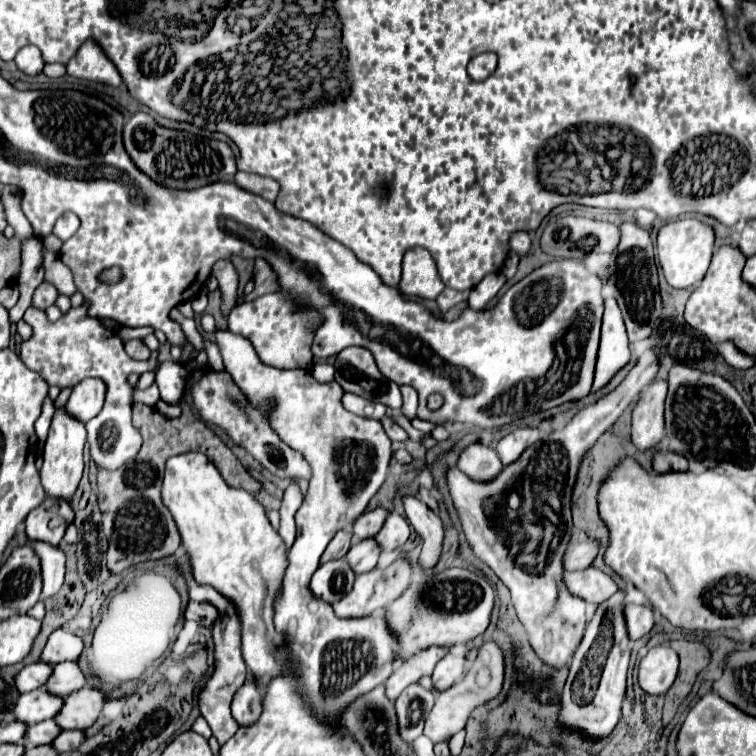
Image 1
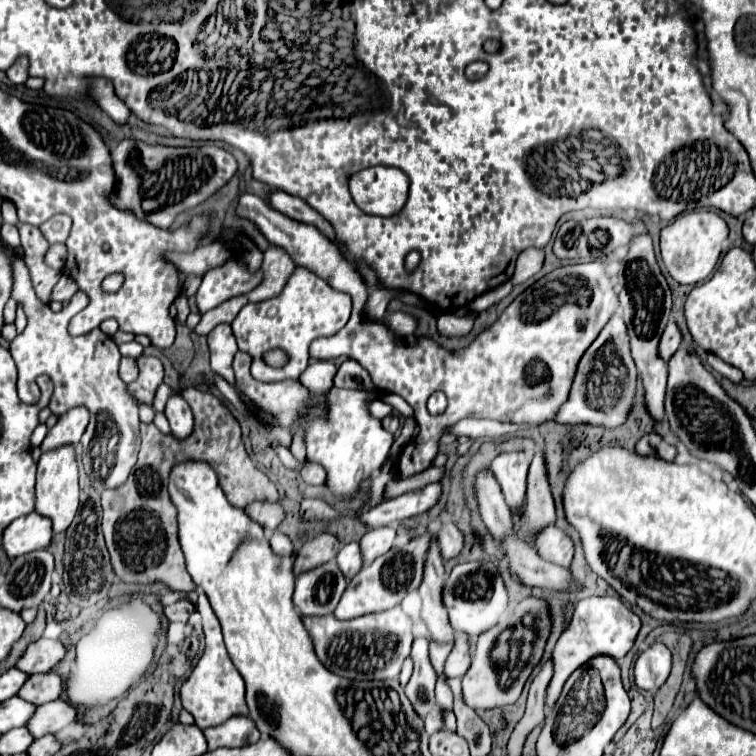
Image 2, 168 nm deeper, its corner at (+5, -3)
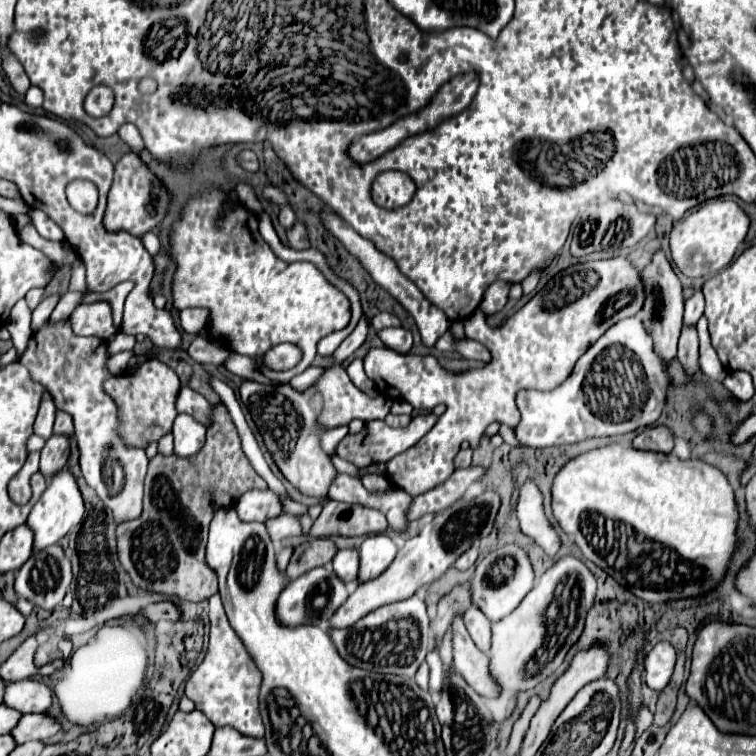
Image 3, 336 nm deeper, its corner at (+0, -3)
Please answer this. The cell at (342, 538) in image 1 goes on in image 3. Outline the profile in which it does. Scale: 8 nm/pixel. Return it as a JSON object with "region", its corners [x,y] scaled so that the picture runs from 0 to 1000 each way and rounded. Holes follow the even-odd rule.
{"region":[[[415,713],[394,721],[386,731],[386,739],[381,745],[378,761],[381,766],[392,766],[394,761],[402,761],[405,755],[415,750],[426,750],[437,745],[444,734],[444,721],[437,713]]]}

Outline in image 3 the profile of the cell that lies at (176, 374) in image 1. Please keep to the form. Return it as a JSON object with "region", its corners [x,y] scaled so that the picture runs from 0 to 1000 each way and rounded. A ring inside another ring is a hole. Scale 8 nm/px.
{"region":[[[238,546],[230,557],[230,599],[235,604],[254,604],[259,602],[272,583],[272,567],[265,560],[257,560],[249,549]]]}

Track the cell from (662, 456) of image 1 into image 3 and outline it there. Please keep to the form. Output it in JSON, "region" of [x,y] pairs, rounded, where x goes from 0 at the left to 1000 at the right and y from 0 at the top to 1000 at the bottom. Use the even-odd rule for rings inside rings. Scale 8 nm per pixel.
{"region":[[[862,565],[862,567],[854,567],[847,575],[841,575],[836,589],[849,597],[886,599],[892,591],[892,578],[884,565]]]}

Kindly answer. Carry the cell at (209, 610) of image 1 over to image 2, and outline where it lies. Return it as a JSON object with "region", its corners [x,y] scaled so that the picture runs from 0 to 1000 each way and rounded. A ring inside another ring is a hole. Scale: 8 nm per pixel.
{"region":[[[239,792],[239,795],[218,803],[218,813],[221,813],[224,821],[247,824],[247,811],[258,811],[258,800],[253,795],[247,795],[247,792]]]}

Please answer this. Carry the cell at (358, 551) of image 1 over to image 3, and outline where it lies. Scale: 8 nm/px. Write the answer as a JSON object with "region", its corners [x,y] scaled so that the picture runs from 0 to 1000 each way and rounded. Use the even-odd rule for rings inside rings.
{"region":[[[452,726],[444,731],[439,742],[442,758],[455,769],[455,774],[468,776],[474,763],[474,729],[471,726]]]}

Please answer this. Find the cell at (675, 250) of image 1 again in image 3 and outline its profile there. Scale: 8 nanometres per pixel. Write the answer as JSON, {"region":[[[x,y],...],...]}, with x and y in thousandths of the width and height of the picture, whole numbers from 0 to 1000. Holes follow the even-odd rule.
{"region":[[[939,263],[934,274],[926,274],[897,292],[886,311],[886,332],[894,353],[907,366],[939,366],[955,358],[976,332],[992,300],[992,287],[968,263]]]}

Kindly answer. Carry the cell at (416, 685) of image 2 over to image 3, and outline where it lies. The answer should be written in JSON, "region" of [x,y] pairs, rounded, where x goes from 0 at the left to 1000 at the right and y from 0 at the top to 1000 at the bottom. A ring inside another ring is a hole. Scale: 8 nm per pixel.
{"region":[[[622,771],[606,774],[593,787],[587,787],[579,795],[579,811],[577,811],[577,819],[571,821],[571,843],[582,848],[585,840],[590,837],[590,832],[595,829],[598,819],[611,813],[622,800],[624,800]]]}

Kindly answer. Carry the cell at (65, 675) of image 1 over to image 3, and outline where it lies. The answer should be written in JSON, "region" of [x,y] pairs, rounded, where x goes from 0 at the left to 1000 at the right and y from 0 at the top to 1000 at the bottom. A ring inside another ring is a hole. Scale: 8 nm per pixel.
{"region":[[[53,901],[11,903],[5,914],[5,933],[26,943],[58,943],[69,930],[69,914]]]}

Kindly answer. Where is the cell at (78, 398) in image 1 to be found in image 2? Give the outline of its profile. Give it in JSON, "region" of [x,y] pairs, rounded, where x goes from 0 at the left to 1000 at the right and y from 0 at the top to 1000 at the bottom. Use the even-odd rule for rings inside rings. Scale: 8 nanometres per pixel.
{"region":[[[104,536],[104,538],[91,541],[89,546],[83,546],[78,552],[73,565],[65,567],[60,583],[54,586],[54,597],[70,594],[70,591],[81,591],[81,586],[104,586],[115,560],[118,560],[115,538]]]}

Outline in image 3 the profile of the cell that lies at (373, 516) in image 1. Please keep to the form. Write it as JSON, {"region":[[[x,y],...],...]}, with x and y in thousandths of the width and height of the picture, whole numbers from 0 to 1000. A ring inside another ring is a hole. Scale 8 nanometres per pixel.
{"region":[[[619,615],[614,620],[603,620],[601,628],[590,639],[585,639],[585,644],[577,644],[574,649],[548,657],[540,684],[556,687],[563,679],[579,679],[579,676],[593,673],[616,652],[616,647],[624,639],[630,639],[635,631],[640,631],[640,626],[643,626],[640,615]]]}

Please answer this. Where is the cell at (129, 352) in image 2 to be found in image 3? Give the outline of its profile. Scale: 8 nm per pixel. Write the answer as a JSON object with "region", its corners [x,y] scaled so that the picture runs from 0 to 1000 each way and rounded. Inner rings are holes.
{"region":[[[164,464],[164,467],[156,467],[156,470],[151,470],[143,480],[140,480],[140,488],[146,488],[146,493],[148,496],[156,496],[156,493],[161,493],[164,488],[167,488],[167,483],[172,480],[172,475],[177,472],[177,467],[175,464]]]}

